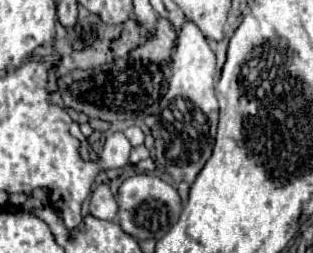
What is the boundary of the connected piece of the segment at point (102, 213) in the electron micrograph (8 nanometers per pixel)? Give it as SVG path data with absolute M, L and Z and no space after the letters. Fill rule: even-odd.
M109 181L97 185L97 189L91 193L89 211L97 219L109 219L109 221L117 219L117 199L111 193Z

